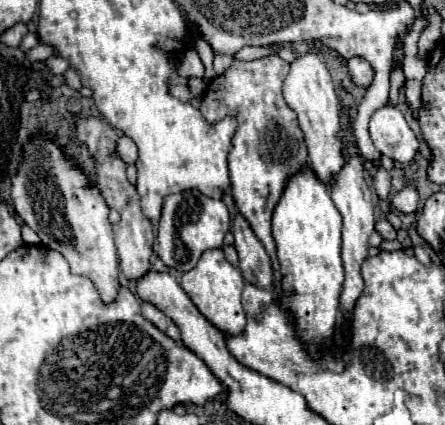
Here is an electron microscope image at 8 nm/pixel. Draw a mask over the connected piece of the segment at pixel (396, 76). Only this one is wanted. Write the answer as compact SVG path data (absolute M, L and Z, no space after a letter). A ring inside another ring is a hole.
M394 60L394 68L390 70L390 92L388 98L388 104L390 106L397 105L399 91L402 86L404 86L404 72L400 70L400 64L396 64L396 60Z

